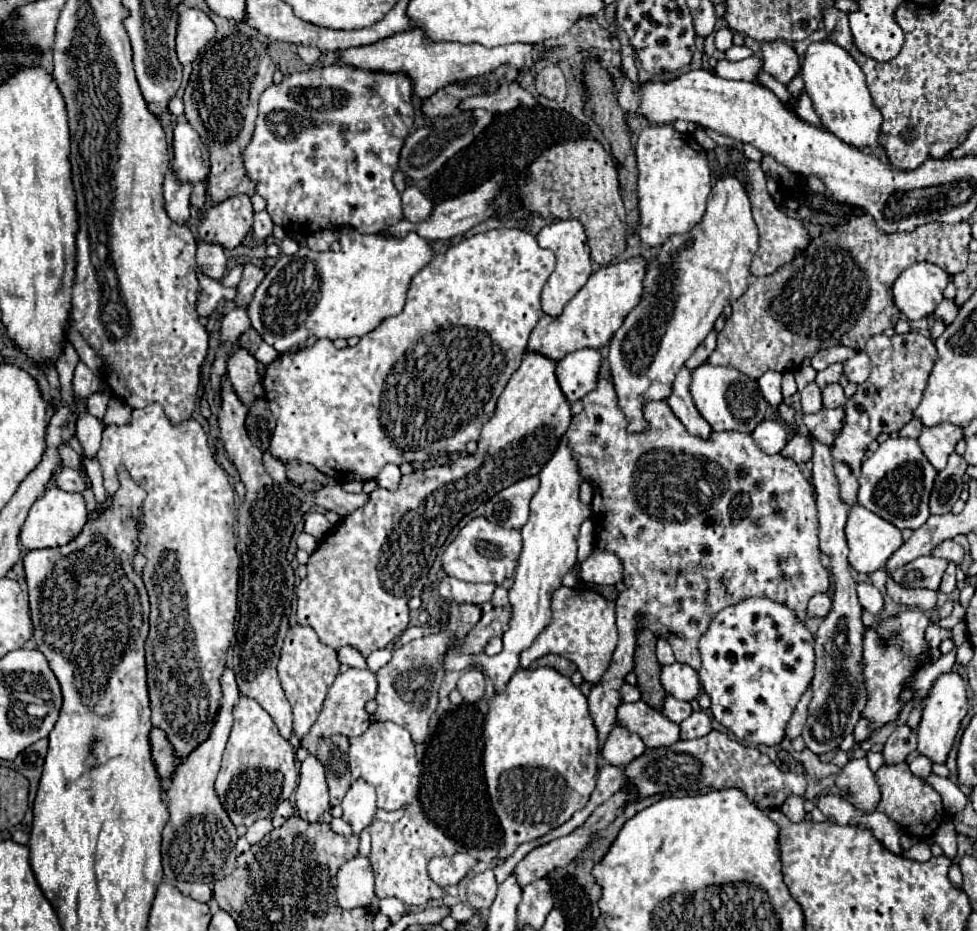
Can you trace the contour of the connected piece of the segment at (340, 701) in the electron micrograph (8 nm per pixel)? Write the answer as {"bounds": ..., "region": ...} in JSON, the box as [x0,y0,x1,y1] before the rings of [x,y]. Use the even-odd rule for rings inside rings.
{"bounds":[301,669,377,753],"region":[[[347,669],[345,673],[339,673],[335,683],[331,685],[327,699],[323,703],[323,711],[317,719],[317,723],[311,727],[311,733],[301,741],[309,753],[315,753],[319,737],[323,733],[347,733],[347,737],[357,737],[359,733],[367,731],[371,725],[371,715],[365,711],[365,703],[371,701],[377,693],[377,681],[375,675],[367,669]]]}

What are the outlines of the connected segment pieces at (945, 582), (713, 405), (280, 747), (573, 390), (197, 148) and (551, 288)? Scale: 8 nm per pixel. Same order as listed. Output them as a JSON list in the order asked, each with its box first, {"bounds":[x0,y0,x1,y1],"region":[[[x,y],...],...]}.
[{"bounds":[939,563,957,593],"region":[[[949,563],[947,569],[945,569],[945,575],[943,575],[943,579],[941,579],[939,591],[951,593],[951,591],[955,589],[955,585],[957,585],[957,581],[955,581],[955,563]]]},{"bounds":[691,363,767,433],"region":[[[703,363],[691,375],[691,395],[693,403],[703,415],[703,419],[713,427],[713,431],[743,431],[753,433],[755,427],[767,415],[767,401],[759,393],[757,381],[739,373],[733,367],[715,367],[711,363]]]},{"bounds":[215,697,299,827],"region":[[[239,697],[233,707],[233,729],[223,751],[221,771],[215,781],[215,791],[233,825],[249,827],[257,819],[271,817],[277,805],[295,791],[299,771],[295,767],[295,751],[289,741],[283,741],[271,715],[253,699]]]},{"bounds":[557,349,603,403],"region":[[[579,349],[557,363],[557,379],[569,403],[583,399],[597,387],[603,355],[599,349]]]},{"bounds":[173,123,209,181],"region":[[[179,123],[173,129],[173,171],[181,181],[205,181],[209,173],[209,151],[199,133],[189,123]]]},{"bounds":[537,219,593,317],"region":[[[567,219],[567,221],[553,221],[549,225],[545,225],[539,235],[537,241],[541,247],[547,247],[555,253],[555,269],[549,275],[543,293],[541,293],[541,305],[543,311],[551,317],[559,317],[559,313],[563,311],[565,303],[569,299],[573,299],[577,295],[577,291],[587,283],[587,277],[593,273],[591,269],[591,257],[589,257],[589,245],[587,245],[587,237],[585,237],[585,227],[581,221],[577,219]]]}]

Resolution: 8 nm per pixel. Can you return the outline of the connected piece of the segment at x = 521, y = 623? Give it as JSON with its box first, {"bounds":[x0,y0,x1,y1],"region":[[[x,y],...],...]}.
{"bounds":[441,439,591,693],"region":[[[567,439],[561,441],[559,449],[547,461],[547,465],[539,473],[541,487],[531,499],[531,517],[527,525],[521,529],[523,547],[517,559],[513,587],[509,589],[511,603],[511,621],[509,629],[503,633],[503,651],[497,655],[461,655],[461,653],[445,653],[441,657],[441,667],[445,671],[463,671],[473,664],[483,665],[487,677],[495,685],[495,693],[505,691],[507,681],[519,669],[519,655],[537,639],[537,635],[551,623],[551,595],[561,587],[561,579],[567,571],[575,567],[577,559],[577,535],[581,523],[591,517],[591,507],[579,501],[579,467],[575,465],[573,453],[567,447]]]}

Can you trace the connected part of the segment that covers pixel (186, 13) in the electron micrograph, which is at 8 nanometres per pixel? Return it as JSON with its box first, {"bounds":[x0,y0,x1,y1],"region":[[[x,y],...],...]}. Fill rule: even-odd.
{"bounds":[177,9,217,65],"region":[[[183,9],[177,27],[177,57],[181,65],[195,61],[199,51],[215,37],[217,27],[211,17],[199,9]]]}

